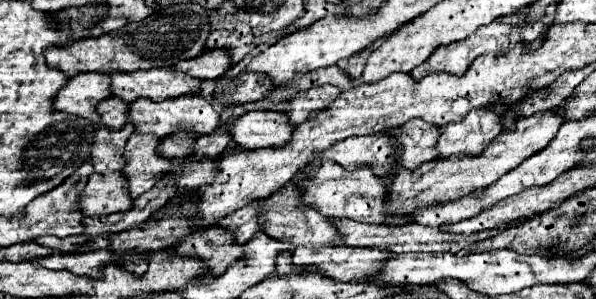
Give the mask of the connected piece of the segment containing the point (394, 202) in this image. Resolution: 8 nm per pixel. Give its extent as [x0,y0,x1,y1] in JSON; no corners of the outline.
[385,110,561,224]

